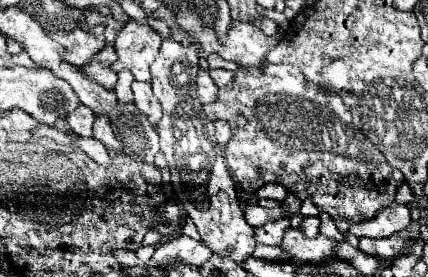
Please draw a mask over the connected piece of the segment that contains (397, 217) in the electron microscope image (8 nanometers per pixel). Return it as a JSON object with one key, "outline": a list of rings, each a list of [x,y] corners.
{"outline":[[[392,203],[390,207],[382,209],[374,219],[370,221],[362,221],[356,223],[348,229],[348,233],[352,233],[354,237],[362,239],[362,237],[390,237],[402,229],[406,229],[410,225],[410,209],[406,205],[398,205]]]}

